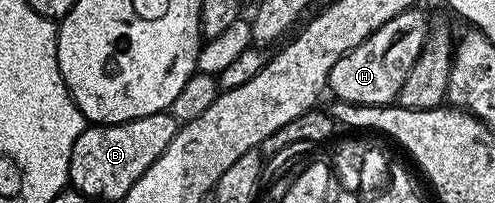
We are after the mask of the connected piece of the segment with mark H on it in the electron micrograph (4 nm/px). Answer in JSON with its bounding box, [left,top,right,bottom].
[329,16,426,106]

